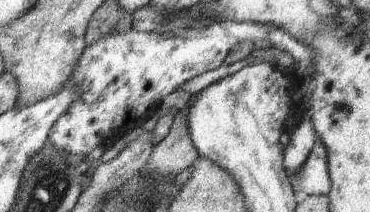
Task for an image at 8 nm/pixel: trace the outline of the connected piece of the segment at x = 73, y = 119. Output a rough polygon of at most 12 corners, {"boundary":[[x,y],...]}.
{"boundary":[[275,27],[134,28],[86,45],[56,150],[88,156],[141,126],[239,42]]}

